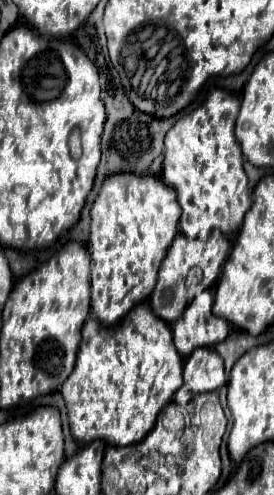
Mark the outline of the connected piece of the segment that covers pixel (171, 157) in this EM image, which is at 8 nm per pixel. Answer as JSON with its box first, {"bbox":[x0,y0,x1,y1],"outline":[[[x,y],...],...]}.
{"bbox":[161,88,251,238],"outline":[[[213,88],[201,106],[177,120],[165,136],[161,180],[177,190],[177,200],[183,208],[179,226],[187,238],[203,238],[213,230],[233,236],[251,208],[251,188],[243,170],[243,154],[233,134],[237,112],[239,98],[227,90]]]}

